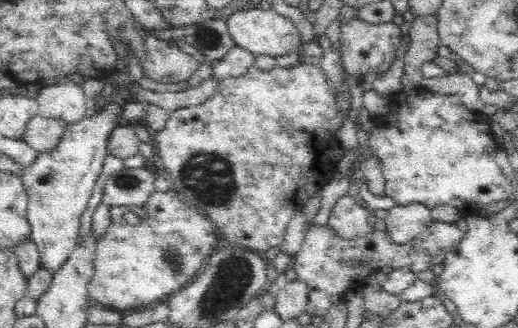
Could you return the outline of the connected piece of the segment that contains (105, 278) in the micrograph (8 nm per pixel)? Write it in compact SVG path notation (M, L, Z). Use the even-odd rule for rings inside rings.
M172 188L167 192L155 191L142 206L110 205L111 223L98 238L95 257L95 272L88 284L88 293L92 303L105 308L112 308L119 312L137 310L137 306L148 306L159 303L185 287L189 278L201 270L207 256L221 245L221 238L216 232L214 224L195 209L188 205L183 196ZM133 212L139 222L129 224L123 213Z

